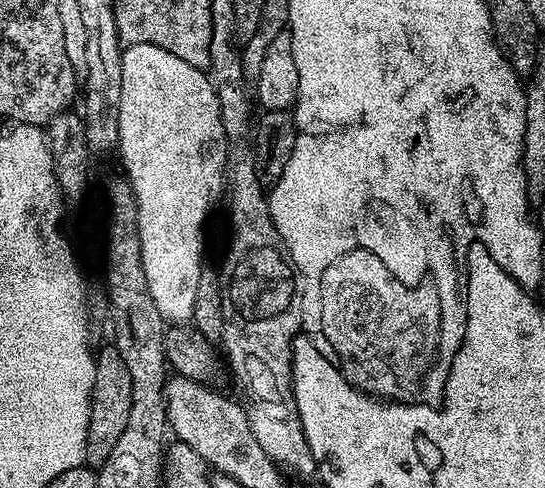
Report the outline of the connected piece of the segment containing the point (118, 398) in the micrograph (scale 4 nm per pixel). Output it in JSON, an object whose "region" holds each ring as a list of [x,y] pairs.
{"region":[[[106,343],[102,350],[97,350],[94,366],[96,375],[90,392],[90,418],[84,461],[87,466],[101,467],[108,455],[112,455],[112,447],[116,447],[120,435],[124,435],[124,427],[128,427],[128,415],[132,412],[132,374],[128,372],[128,363],[124,363],[120,351],[116,351],[110,343]]]}

